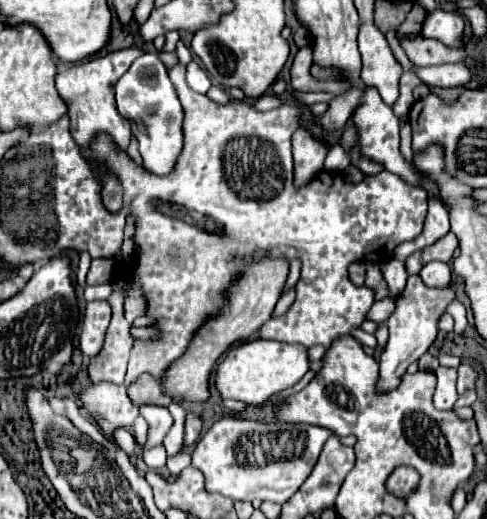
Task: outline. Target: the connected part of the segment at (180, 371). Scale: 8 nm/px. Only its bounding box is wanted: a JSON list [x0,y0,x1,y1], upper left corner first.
[128,257,288,407]

